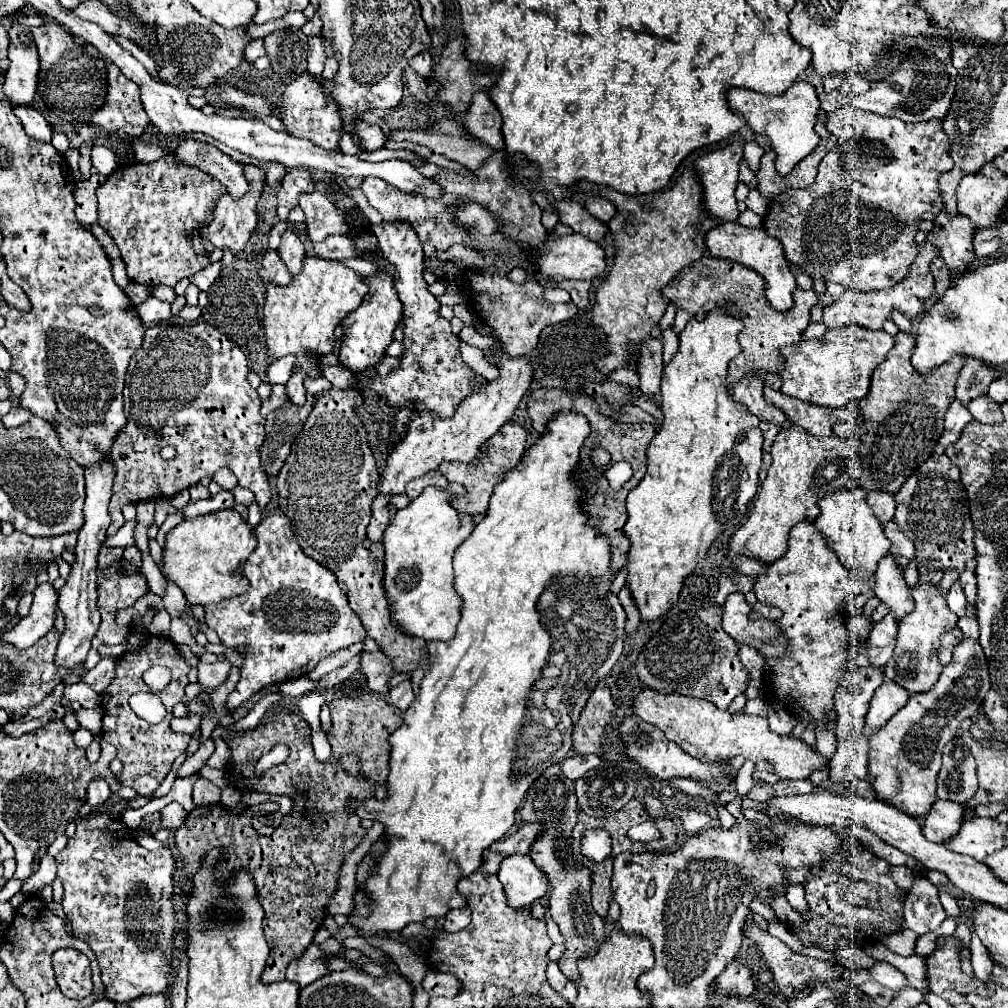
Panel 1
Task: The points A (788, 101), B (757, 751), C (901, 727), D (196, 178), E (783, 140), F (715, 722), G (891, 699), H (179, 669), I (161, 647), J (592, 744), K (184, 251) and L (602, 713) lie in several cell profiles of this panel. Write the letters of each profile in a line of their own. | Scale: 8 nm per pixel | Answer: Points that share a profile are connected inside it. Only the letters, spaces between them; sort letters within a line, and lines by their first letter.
A E
B F
C
D K
G
H I
J L

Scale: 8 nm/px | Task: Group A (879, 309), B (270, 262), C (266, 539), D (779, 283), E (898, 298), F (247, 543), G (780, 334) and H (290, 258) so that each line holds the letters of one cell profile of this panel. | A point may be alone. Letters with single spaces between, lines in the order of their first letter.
A E
B
C
D
F
G
H

